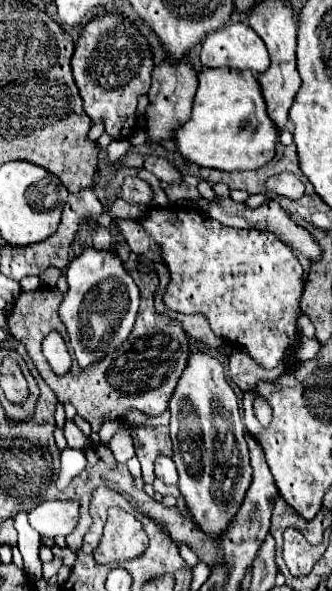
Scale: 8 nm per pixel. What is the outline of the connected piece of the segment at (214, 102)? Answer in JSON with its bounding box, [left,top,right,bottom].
[174,69,278,171]

